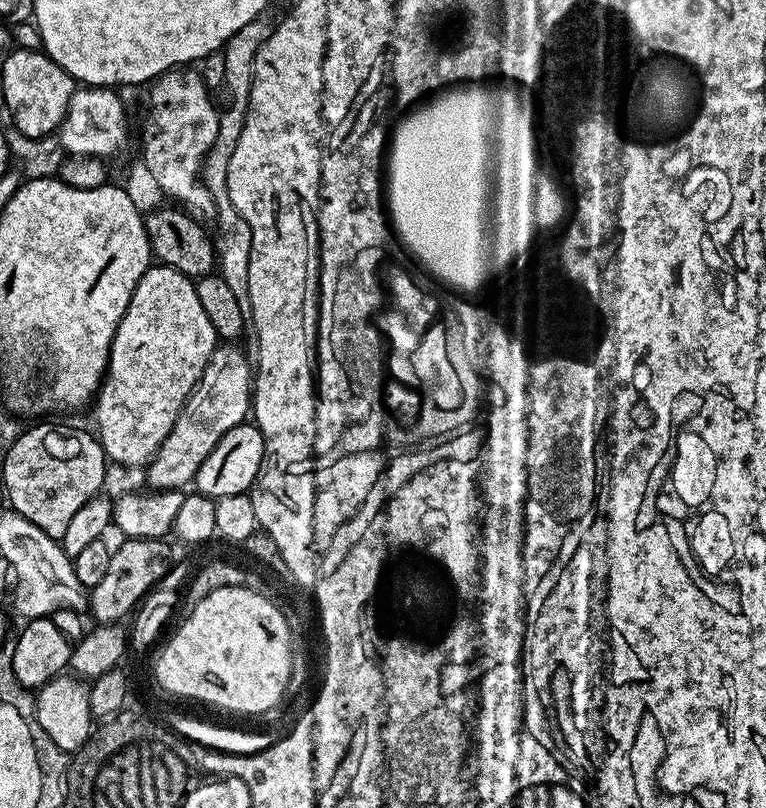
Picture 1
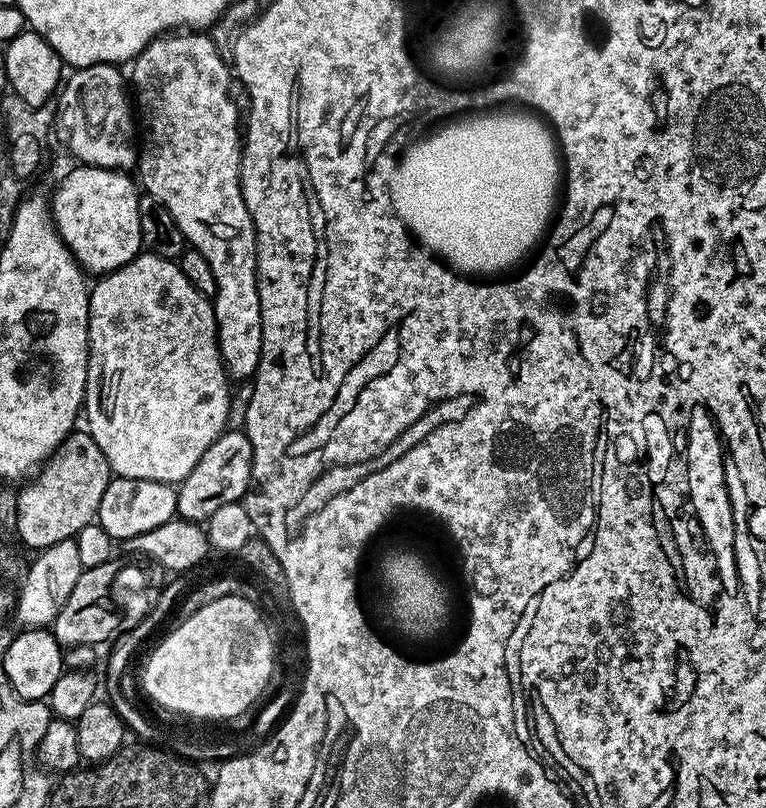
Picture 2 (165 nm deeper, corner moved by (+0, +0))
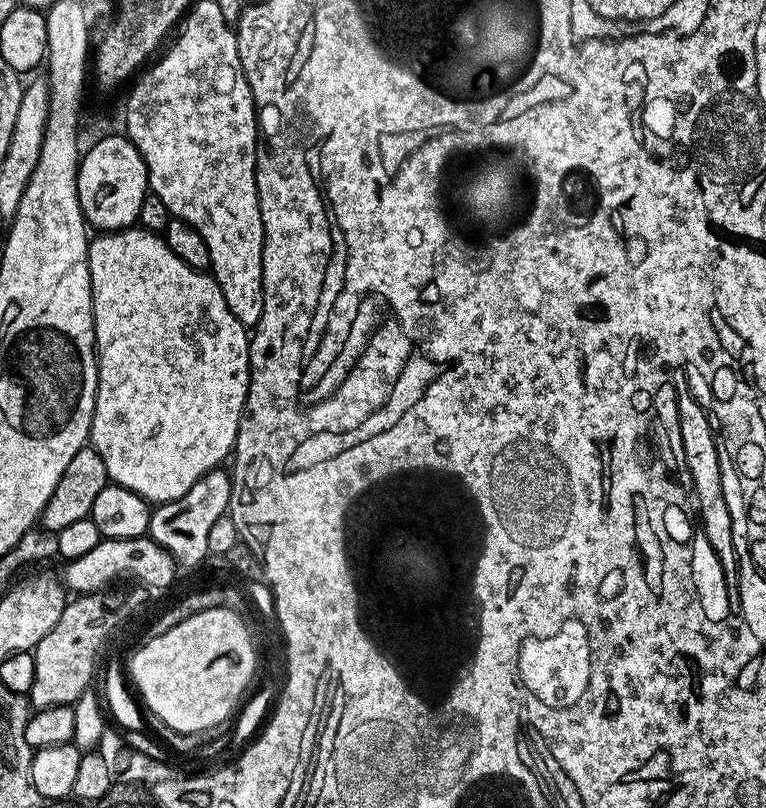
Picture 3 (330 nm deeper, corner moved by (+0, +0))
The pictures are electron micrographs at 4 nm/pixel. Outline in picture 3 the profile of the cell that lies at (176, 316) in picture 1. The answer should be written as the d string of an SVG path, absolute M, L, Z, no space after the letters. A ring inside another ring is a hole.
M139 226L122 228L119 232L96 234L88 242L88 269L92 287L92 313L94 314L94 334L96 335L96 405L92 415L90 433L91 447L102 458L111 483L120 484L126 490L134 490L142 499L159 506L171 500L182 498L200 476L213 471L229 459L236 446L236 435L240 425L240 415L244 413L244 403L248 393L248 345L249 329L226 306L222 290L215 276L207 271L191 268L166 246L163 235L148 232Z

